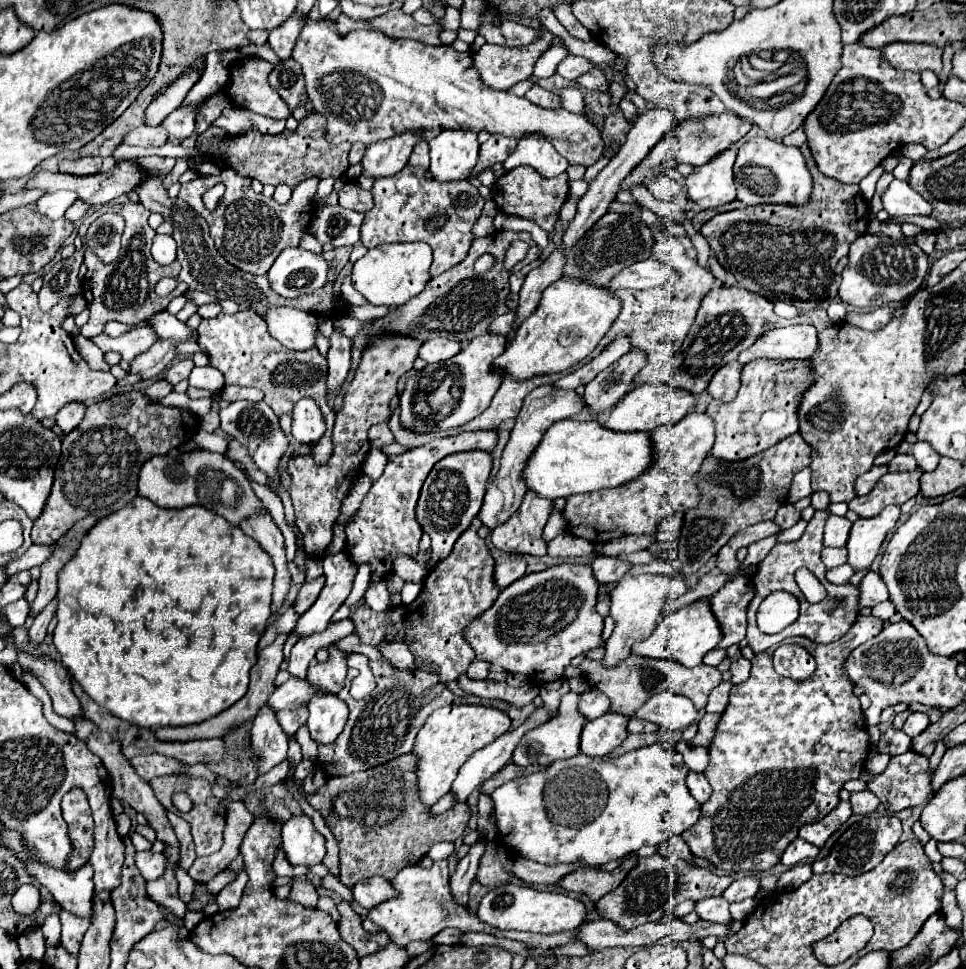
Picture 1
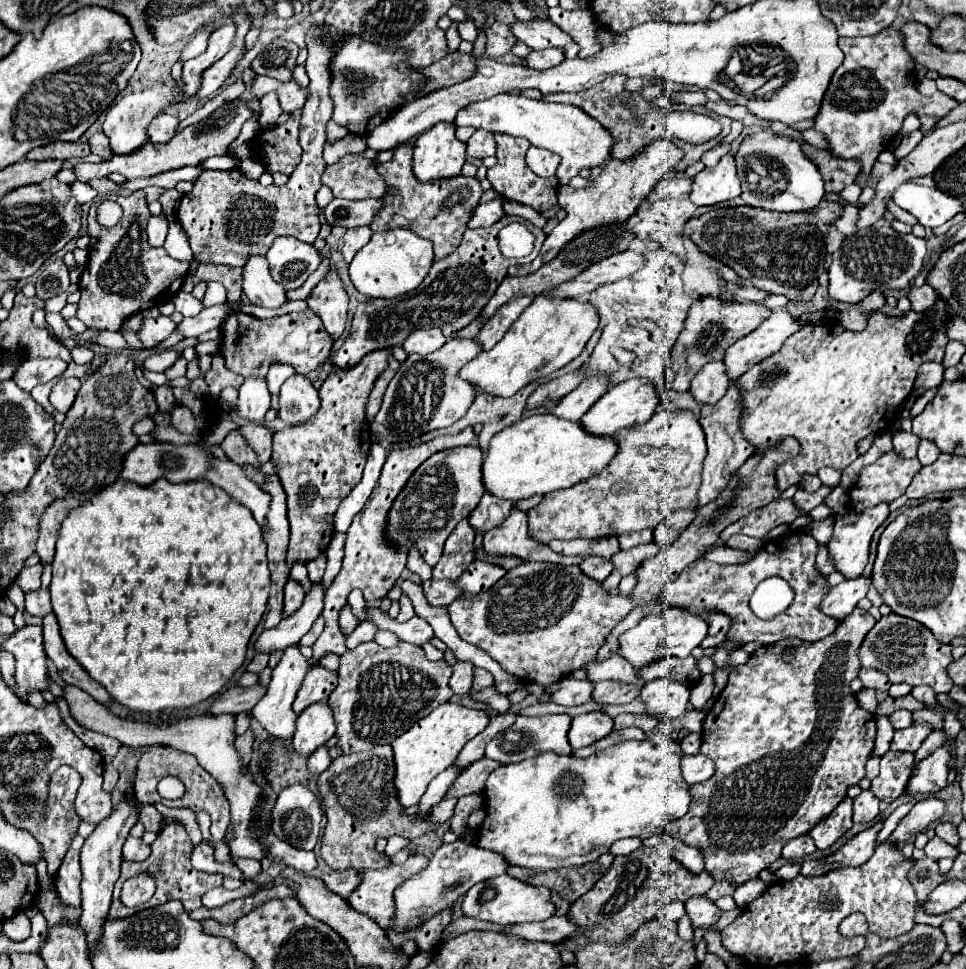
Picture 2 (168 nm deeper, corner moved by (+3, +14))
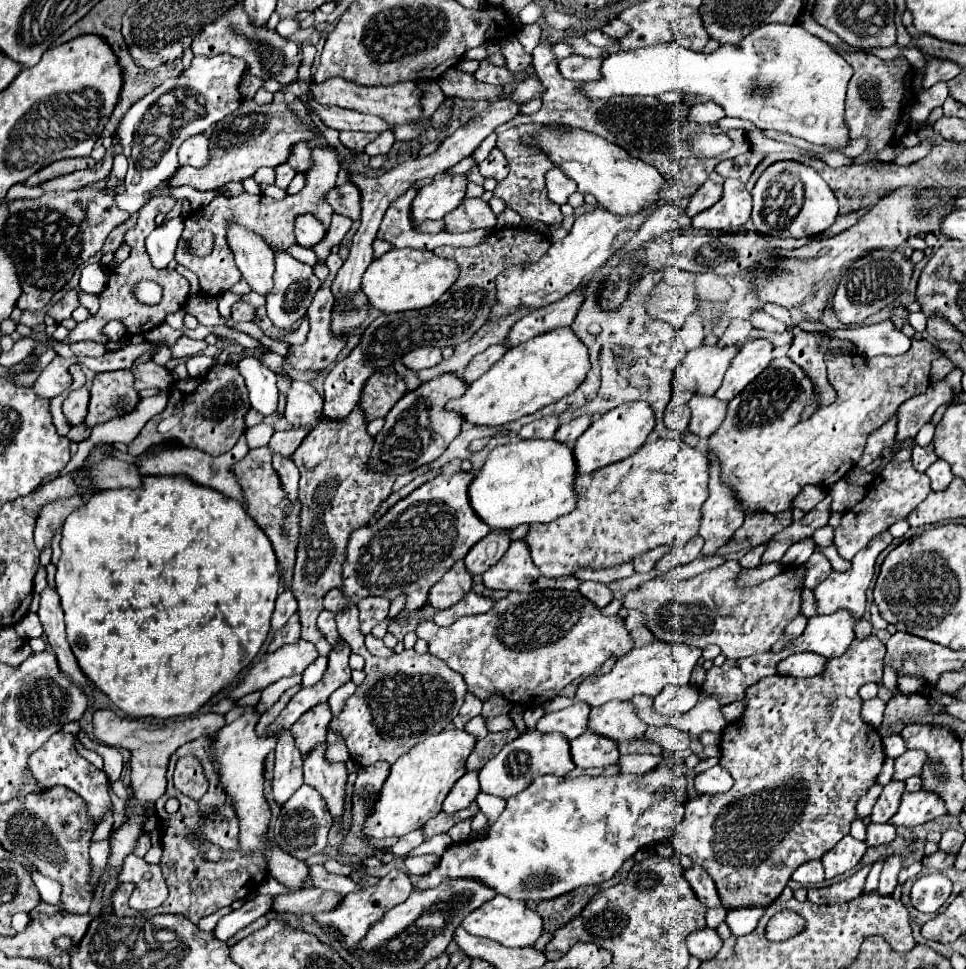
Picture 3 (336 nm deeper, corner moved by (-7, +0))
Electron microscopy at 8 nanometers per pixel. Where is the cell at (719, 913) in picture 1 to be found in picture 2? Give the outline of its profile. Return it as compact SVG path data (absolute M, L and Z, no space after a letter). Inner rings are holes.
M705 896L703 898L691 898L689 902L685 902L685 912L693 924L693 930L709 928L721 916L721 910L713 902L709 902Z

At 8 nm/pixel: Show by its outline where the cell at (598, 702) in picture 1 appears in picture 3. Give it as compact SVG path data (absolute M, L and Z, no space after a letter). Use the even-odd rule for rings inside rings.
M575 702L559 712L547 714L537 722L539 732L559 732L567 736L569 740L581 736L587 730L587 718L589 718L589 706L583 702Z

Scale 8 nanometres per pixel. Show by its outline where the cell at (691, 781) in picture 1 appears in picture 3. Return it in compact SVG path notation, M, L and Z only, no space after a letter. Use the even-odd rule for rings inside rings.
M713 766L695 776L697 794L719 794L719 792L727 792L731 786L733 786L733 778L721 766Z

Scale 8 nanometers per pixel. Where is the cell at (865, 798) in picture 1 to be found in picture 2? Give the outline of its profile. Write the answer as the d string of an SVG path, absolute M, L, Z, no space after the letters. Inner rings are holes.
M863 790L853 802L853 822L867 824L879 816L879 802L869 790Z

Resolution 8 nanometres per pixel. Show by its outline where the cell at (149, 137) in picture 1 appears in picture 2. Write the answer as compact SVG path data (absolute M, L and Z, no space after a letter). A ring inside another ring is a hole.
M161 114L149 126L149 140L161 142L161 144L169 142L177 134L177 126L179 126L179 118L171 114Z

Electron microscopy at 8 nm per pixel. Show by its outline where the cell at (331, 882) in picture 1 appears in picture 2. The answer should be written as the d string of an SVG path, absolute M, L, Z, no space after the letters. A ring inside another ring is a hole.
M445 910L445 914L437 914L437 918L431 918L419 930L411 930L411 932L403 934L397 933L397 937L395 931L392 928L388 928L386 930L386 936L396 947L402 947L405 942L413 940L413 942L417 942L419 950L431 952L441 942L441 932L451 922L451 914L453 914L453 910Z

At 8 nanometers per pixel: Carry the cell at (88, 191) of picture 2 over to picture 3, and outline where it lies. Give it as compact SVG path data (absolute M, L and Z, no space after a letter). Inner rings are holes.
M217 54L213 58L197 56L191 68L181 76L165 80L145 98L137 100L119 122L115 136L129 162L125 176L127 192L115 196L115 206L133 214L147 202L147 192L167 186L167 180L179 168L177 148L179 144L211 128L241 106L239 82L245 70L245 62L231 54Z

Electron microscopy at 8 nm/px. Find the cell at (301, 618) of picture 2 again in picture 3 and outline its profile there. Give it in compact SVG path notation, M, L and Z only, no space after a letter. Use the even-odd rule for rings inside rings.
M297 640L295 644L287 644L275 652L263 654L261 660L249 670L249 674L245 676L245 680L233 690L231 698L243 698L249 692L255 690L263 690L269 684L285 678L285 676L293 676L293 674L301 674L315 658L317 658L317 648L307 642L307 640Z

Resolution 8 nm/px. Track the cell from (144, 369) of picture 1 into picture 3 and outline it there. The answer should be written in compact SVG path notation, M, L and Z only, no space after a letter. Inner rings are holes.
M238 301L233 308L231 308L231 318L233 322L245 322L245 320L253 320L253 306L245 304L243 301Z

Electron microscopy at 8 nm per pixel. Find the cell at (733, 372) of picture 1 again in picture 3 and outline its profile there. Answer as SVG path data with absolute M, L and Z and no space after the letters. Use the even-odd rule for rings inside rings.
M693 396L689 404L693 412L689 430L701 438L717 432L723 416L727 414L727 404L727 400L719 400L717 396Z

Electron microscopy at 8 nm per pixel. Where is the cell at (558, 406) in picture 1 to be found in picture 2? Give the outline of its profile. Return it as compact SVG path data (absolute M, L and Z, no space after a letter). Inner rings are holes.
M483 494L479 506L469 516L469 524L475 532L487 532L491 528L497 528L509 516L511 506L511 502L497 502L497 498L489 498L489 494Z

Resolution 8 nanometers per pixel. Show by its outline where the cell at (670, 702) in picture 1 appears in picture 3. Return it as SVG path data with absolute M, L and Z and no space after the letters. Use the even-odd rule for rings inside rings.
M691 684L685 686L667 686L663 688L653 702L653 710L661 716L681 716L697 704L697 688Z

